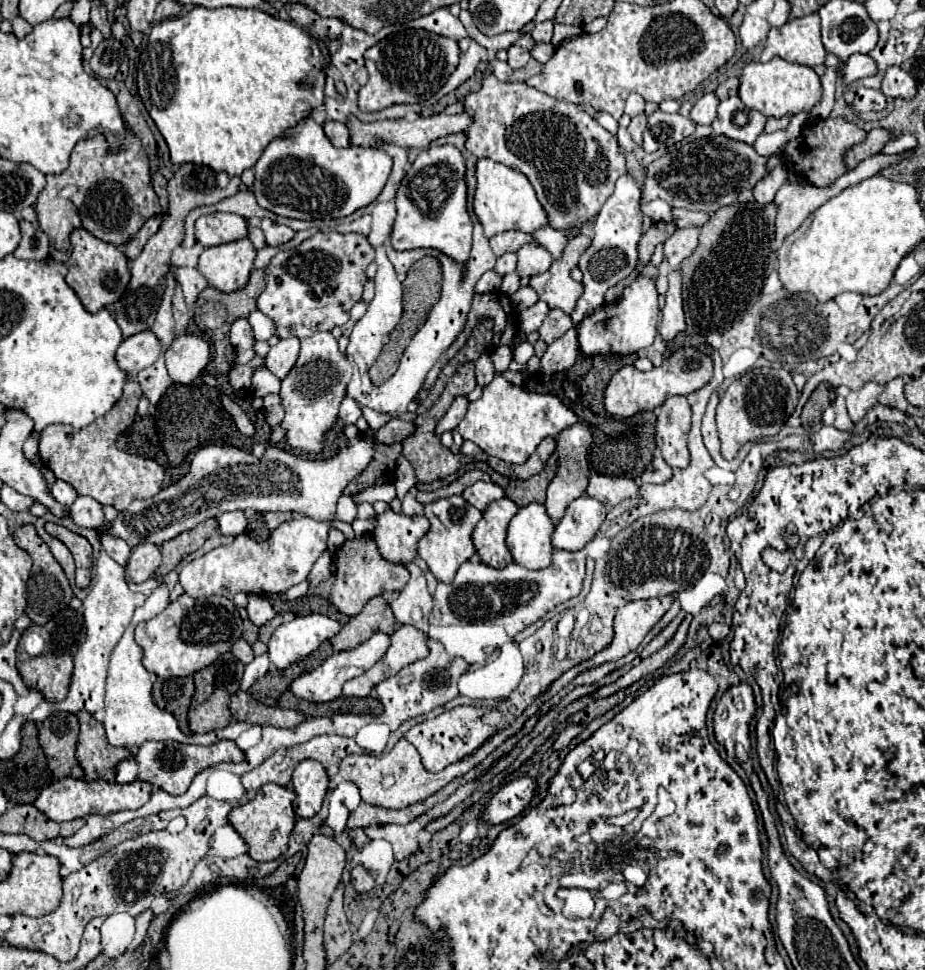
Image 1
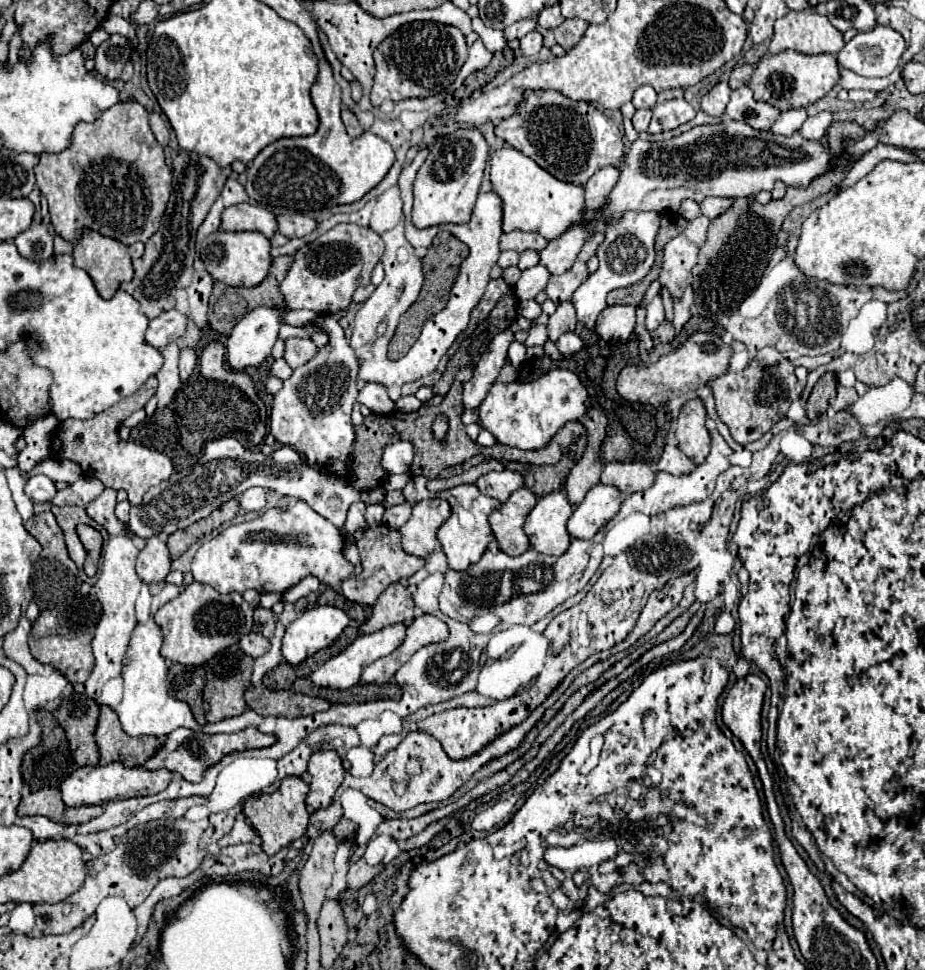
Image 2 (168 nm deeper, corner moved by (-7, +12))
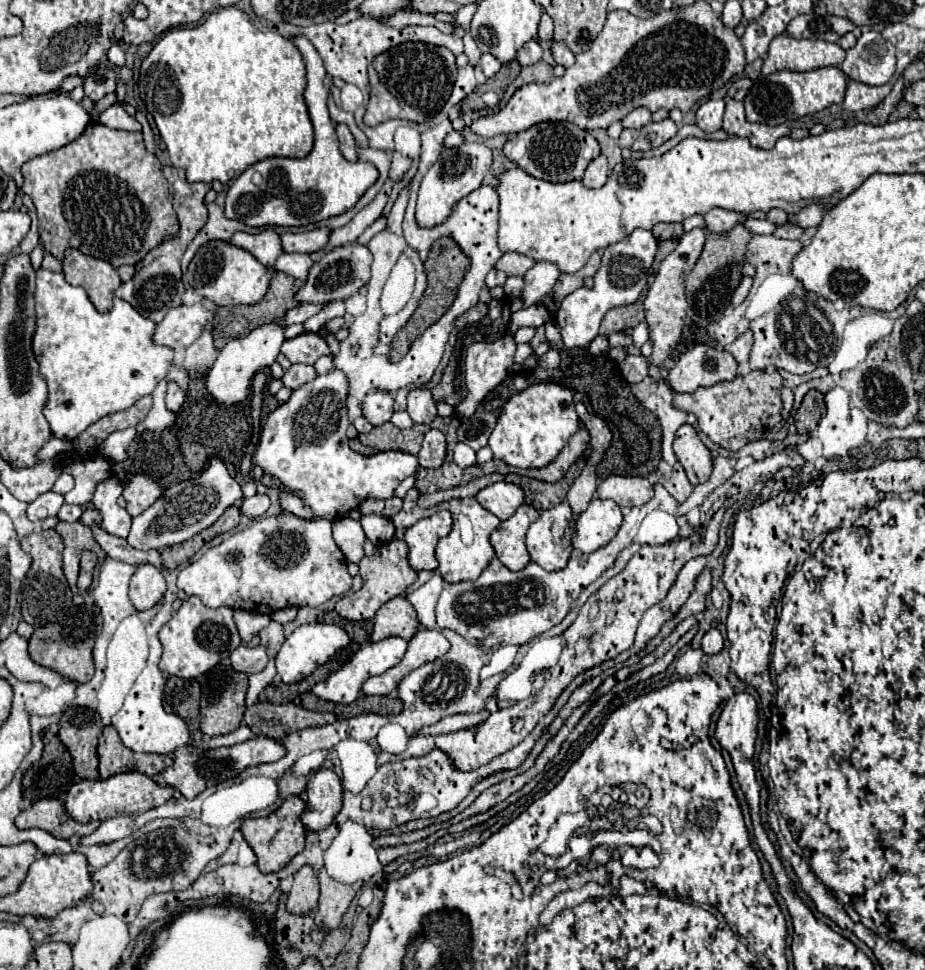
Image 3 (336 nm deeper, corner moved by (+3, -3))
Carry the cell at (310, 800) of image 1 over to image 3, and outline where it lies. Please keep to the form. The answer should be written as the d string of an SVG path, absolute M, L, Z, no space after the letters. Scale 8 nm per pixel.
M318 770L310 780L308 788L308 806L302 814L302 822L308 830L324 830L332 824L336 814L342 808L342 780L334 770Z

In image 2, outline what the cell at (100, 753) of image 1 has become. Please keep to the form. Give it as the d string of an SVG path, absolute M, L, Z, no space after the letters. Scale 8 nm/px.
M100 705L94 737L100 751L100 765L118 761L124 763L124 767L138 767L158 751L158 745L162 745L156 737L126 735L120 727L118 715L106 705Z

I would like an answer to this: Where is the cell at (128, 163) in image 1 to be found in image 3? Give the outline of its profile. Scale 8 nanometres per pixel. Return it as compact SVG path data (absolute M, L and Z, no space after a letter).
M90 122L80 138L54 152L28 160L22 166L22 174L22 192L32 198L38 210L42 244L58 260L64 258L66 248L76 248L82 254L108 260L114 268L120 268L124 264L134 266L152 248L156 248L164 240L178 236L178 218L172 208L172 196L162 174L162 164L154 154L146 152L142 132L114 130L104 124Z

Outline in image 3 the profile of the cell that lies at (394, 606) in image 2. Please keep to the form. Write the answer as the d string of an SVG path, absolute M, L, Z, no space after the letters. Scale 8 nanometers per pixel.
M396 596L376 612L372 640L376 642L390 636L410 640L416 634L416 630L418 630L418 618L414 606L406 600L406 596Z

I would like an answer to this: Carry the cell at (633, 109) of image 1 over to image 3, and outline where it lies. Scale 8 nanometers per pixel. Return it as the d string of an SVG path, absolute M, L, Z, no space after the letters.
M634 108L634 110L622 120L622 126L624 126L624 128L634 128L634 130L638 130L638 128L642 128L642 126L646 126L646 124L650 122L650 116L652 116L652 112L650 112L648 108Z

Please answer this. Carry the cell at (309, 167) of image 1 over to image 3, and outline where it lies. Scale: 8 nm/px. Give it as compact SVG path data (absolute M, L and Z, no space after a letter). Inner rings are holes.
M296 36L292 40L300 50L306 62L306 104L310 110L310 118L314 129L314 146L306 158L266 158L246 168L228 188L224 214L226 218L234 218L244 222L246 226L262 228L262 226L306 226L320 222L324 218L342 214L350 210L358 198L376 182L378 170L368 162L348 162L338 150L338 138L328 114L326 98L328 88L324 86L326 70L322 60L304 36ZM254 174L262 176L262 184L256 184Z

